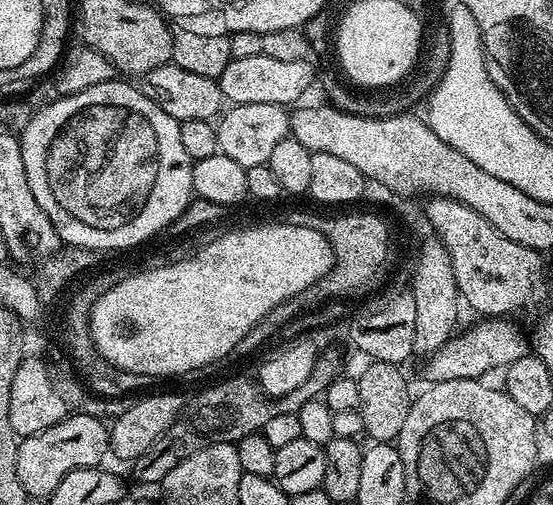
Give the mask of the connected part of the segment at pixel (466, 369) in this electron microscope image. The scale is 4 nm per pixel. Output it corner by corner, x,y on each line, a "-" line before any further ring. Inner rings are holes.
506,316
497,318
483,317
475,326
467,328
463,334
455,333
445,346
442,346
430,357
425,359
422,374
427,383
443,382
444,380
460,380
461,378
481,379
482,374
489,370
505,368
513,361
519,360
528,352
528,338
518,331
518,326

